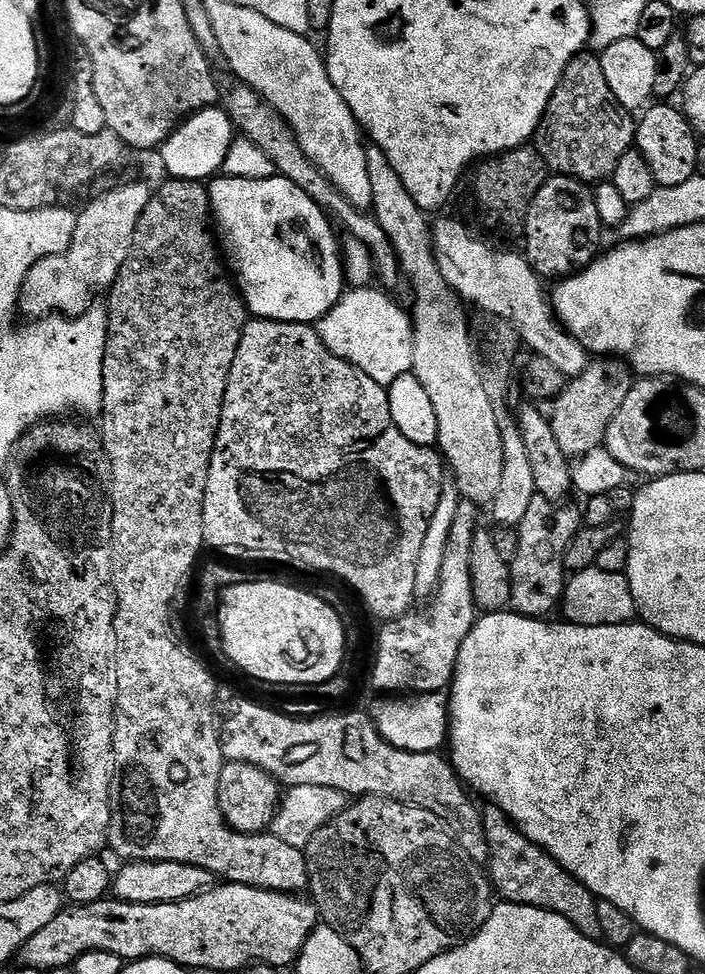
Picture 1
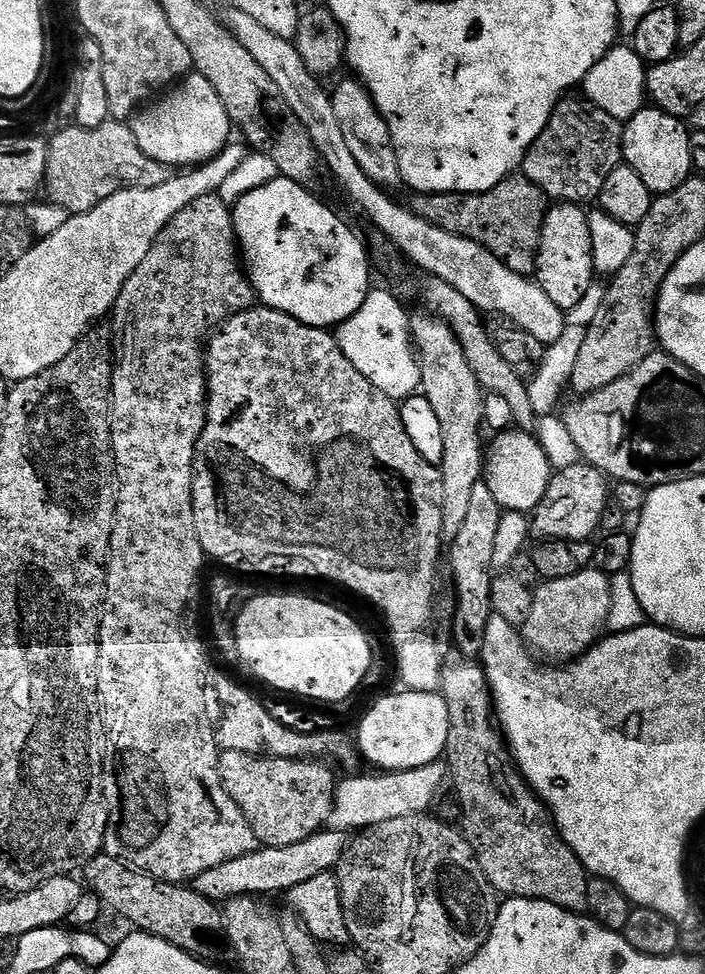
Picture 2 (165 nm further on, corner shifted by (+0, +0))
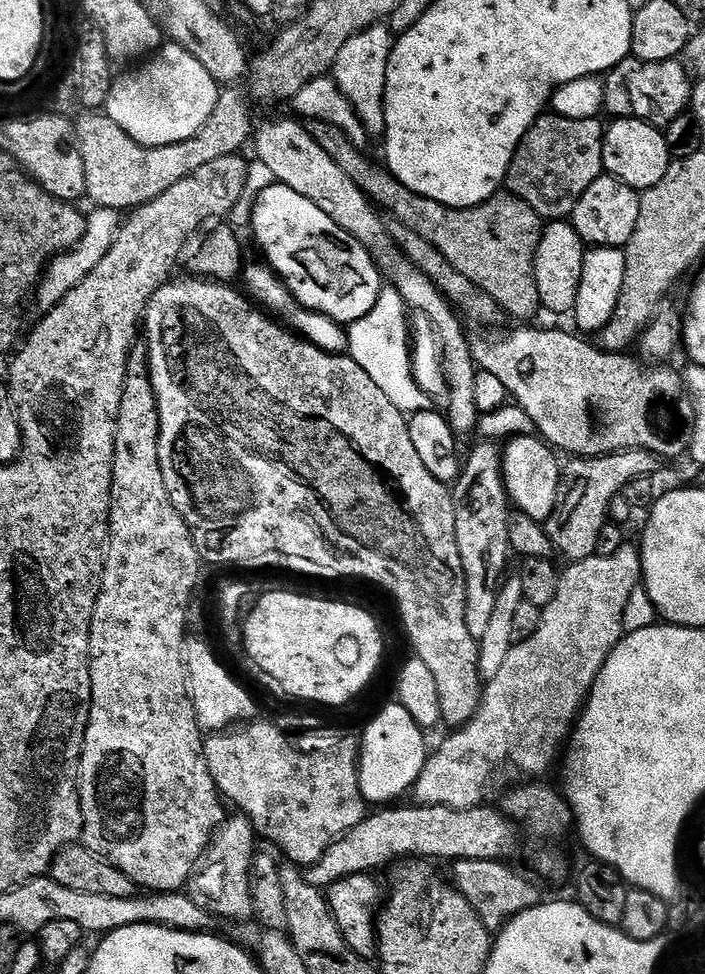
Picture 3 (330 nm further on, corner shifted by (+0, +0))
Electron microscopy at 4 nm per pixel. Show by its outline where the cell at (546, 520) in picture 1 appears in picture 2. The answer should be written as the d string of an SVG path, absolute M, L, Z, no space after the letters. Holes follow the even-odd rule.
M587 462L566 466L553 475L545 497L531 513L531 531L546 540L592 540L600 532L600 519L609 502L610 480L599 468Z

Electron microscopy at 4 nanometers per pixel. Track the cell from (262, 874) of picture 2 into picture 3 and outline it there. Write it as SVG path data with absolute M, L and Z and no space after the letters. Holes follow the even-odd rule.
M388 806L376 810L372 816L365 815L354 830L333 842L318 858L318 862L307 865L304 881L310 886L326 890L334 882L354 874L375 873L375 868L395 865L405 858L423 858L425 861L448 860L498 860L503 861L516 848L517 825L503 811L496 812L489 806L451 812L449 808L396 808Z

